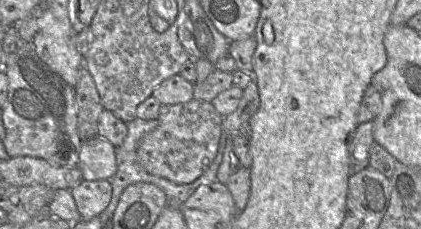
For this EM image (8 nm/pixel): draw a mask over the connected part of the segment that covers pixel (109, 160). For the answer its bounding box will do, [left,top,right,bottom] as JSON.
[79,139,117,180]

